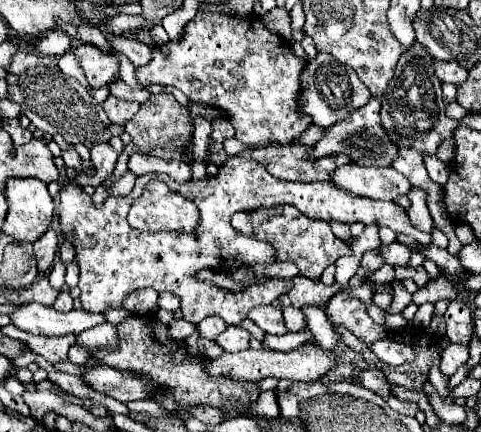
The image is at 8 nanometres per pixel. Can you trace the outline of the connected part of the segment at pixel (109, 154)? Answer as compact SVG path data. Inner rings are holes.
M100 143L100 145L94 145L92 147L92 163L96 167L96 177L90 177L90 179L84 179L84 182L74 182L82 187L85 185L102 185L114 171L114 165L116 165L116 159L118 159L118 153L108 145L108 143Z

